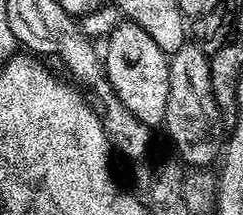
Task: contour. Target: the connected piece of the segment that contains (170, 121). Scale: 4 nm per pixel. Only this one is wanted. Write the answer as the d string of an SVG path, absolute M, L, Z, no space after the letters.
M185 45L170 56L169 62L169 101L165 105L162 126L167 127L167 135L175 145L174 154L188 168L210 168L211 162L220 158L225 147L225 119L213 97L211 63L198 45Z

